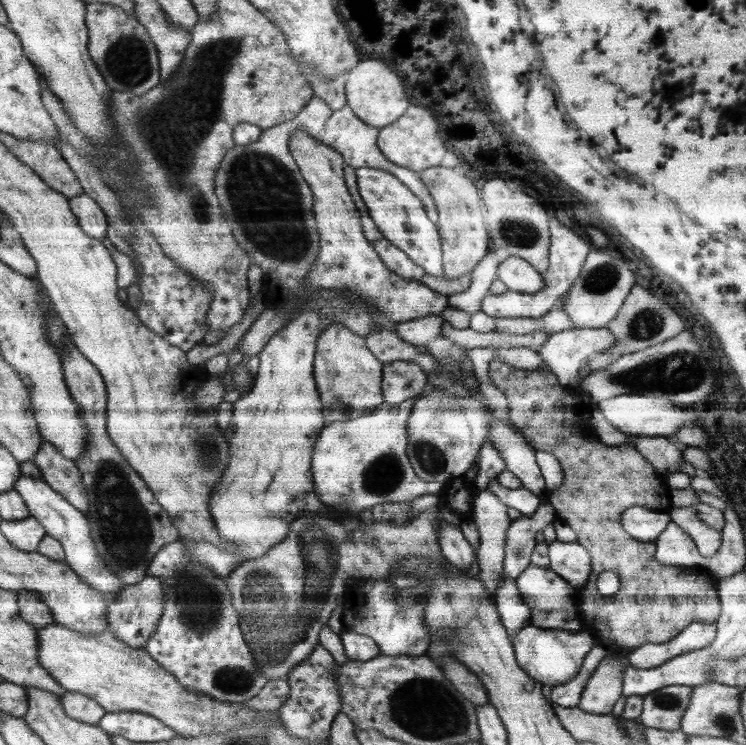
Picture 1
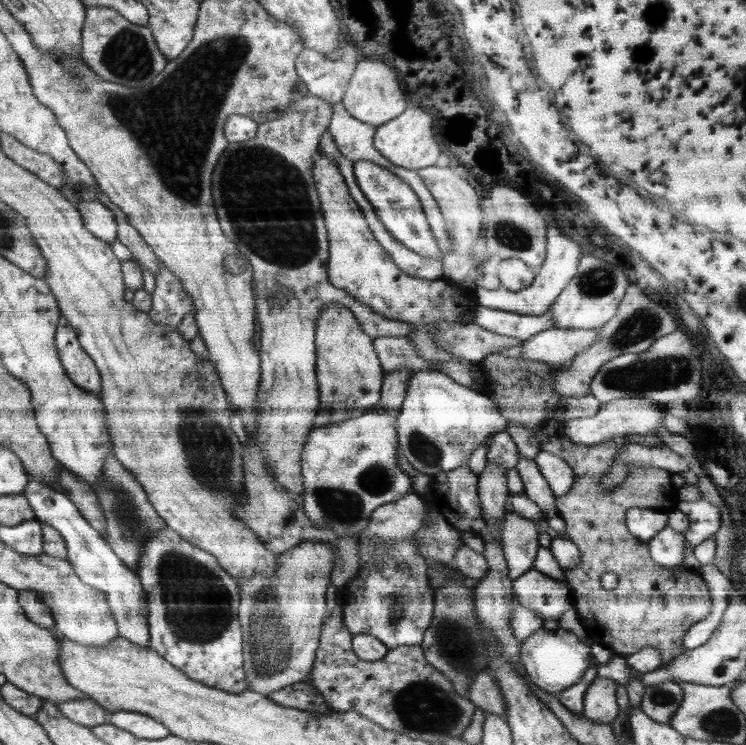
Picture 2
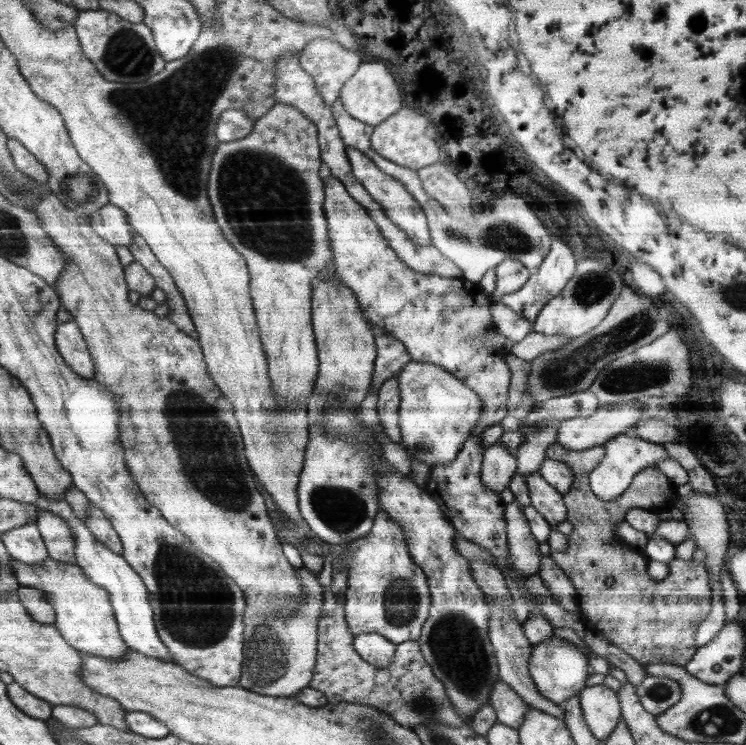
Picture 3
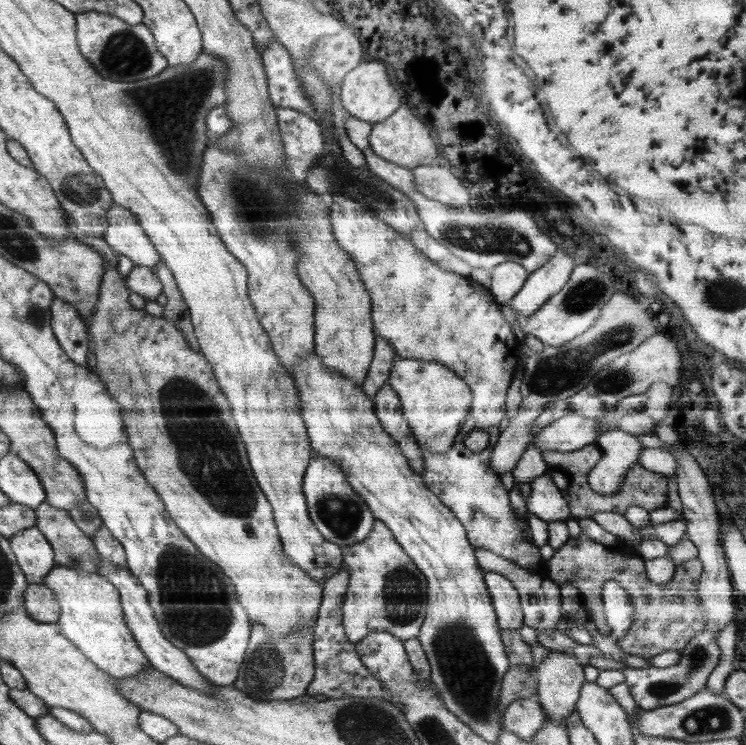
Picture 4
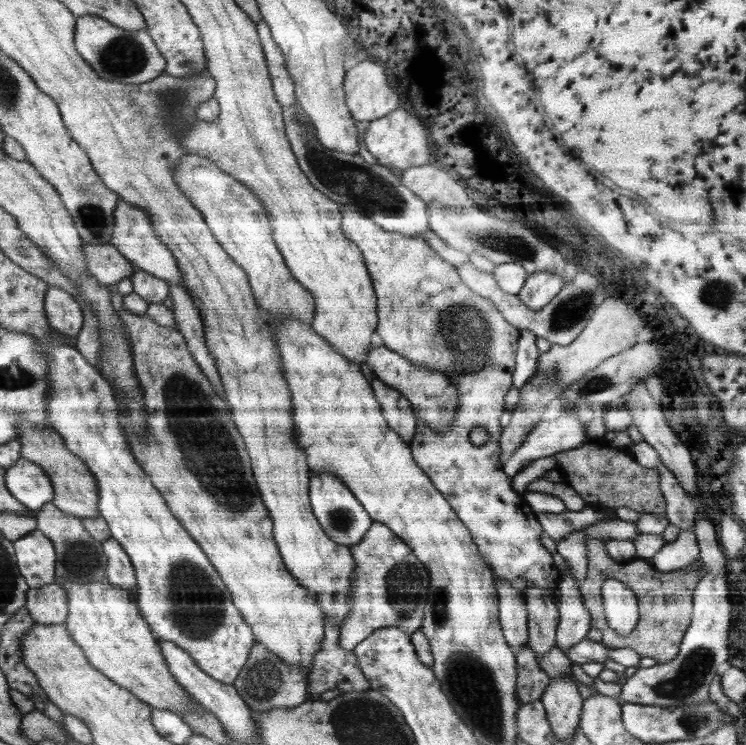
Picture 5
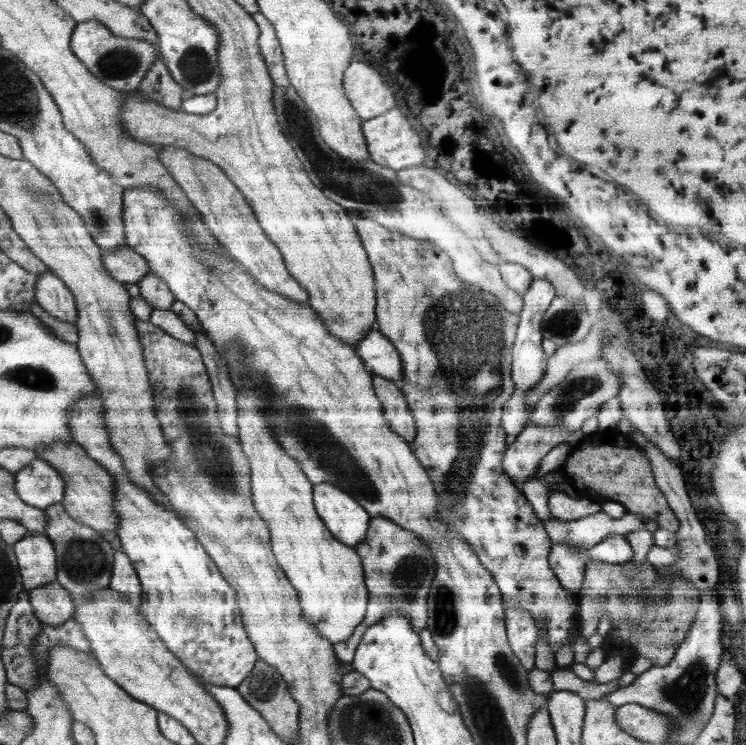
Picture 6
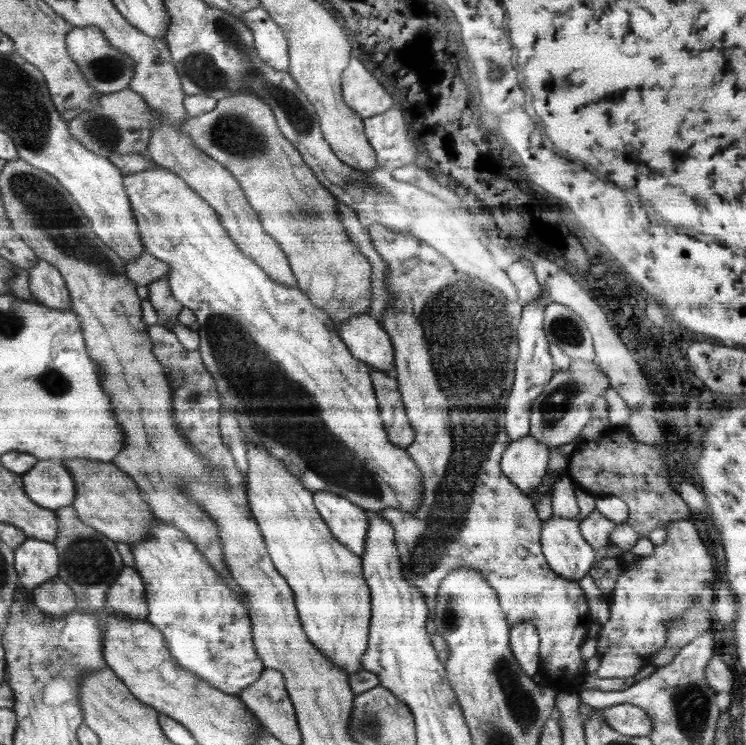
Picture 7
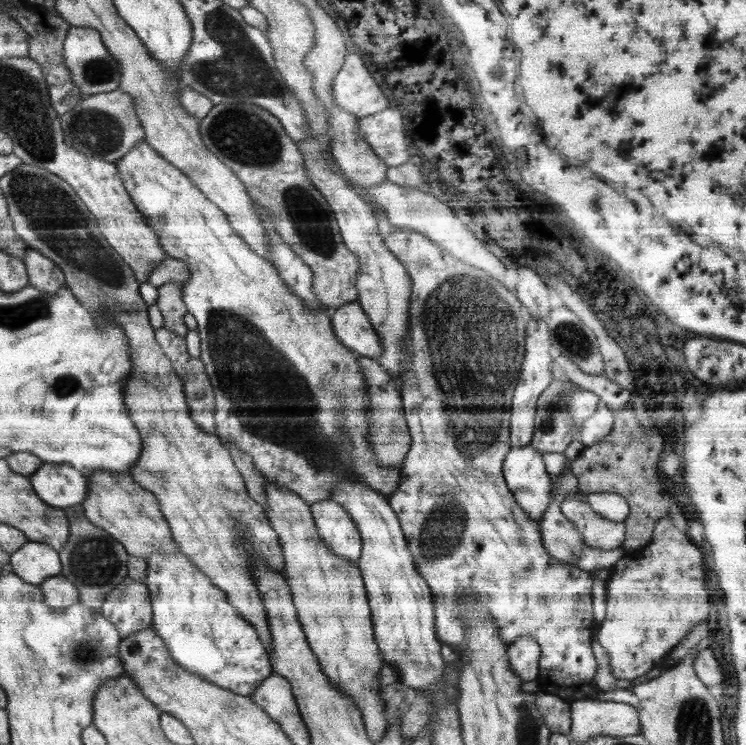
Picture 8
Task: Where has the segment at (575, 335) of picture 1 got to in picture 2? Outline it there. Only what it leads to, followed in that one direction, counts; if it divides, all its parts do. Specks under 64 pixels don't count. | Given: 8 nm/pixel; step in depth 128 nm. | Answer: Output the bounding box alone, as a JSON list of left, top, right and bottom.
[522,327,598,367]

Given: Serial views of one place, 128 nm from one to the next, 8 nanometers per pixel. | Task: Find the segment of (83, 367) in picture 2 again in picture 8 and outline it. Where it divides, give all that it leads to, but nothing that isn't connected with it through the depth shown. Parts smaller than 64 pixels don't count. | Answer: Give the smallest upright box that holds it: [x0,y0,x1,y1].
[23,248,64,293]

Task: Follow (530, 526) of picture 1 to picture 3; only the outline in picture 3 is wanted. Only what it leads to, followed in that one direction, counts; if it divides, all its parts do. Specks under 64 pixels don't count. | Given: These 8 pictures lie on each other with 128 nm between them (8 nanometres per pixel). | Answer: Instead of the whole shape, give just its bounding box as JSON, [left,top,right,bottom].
[504,503,542,577]

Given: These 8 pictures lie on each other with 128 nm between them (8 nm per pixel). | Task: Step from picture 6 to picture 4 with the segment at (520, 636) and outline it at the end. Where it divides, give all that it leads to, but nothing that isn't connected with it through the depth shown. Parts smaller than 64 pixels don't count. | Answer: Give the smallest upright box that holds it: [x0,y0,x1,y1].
[484,571,523,631]

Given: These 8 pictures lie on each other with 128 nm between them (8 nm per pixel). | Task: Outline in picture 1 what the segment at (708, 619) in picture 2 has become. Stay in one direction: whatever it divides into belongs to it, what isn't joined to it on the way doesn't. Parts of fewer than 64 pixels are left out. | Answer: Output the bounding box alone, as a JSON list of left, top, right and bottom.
[627,623,717,669]

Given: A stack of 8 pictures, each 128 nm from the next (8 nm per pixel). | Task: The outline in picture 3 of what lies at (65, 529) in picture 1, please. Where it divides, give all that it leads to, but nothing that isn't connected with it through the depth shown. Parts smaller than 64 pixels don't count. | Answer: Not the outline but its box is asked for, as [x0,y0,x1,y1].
[35,495,176,664]

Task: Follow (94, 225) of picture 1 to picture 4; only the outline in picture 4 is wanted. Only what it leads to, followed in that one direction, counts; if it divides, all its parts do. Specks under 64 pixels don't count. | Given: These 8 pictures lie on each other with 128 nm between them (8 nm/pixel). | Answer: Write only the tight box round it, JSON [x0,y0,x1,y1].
[103,204,163,269]

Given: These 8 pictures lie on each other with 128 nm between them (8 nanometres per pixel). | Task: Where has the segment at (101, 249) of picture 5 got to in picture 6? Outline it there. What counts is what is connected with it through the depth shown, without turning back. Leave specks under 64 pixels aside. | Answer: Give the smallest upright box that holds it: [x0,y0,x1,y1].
[103,247,150,283]

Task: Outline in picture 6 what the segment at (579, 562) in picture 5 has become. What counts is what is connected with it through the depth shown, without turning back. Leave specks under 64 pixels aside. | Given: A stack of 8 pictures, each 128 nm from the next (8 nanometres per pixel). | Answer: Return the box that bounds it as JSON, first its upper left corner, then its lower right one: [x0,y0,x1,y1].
[543,510,658,549]

